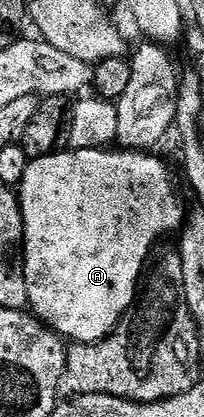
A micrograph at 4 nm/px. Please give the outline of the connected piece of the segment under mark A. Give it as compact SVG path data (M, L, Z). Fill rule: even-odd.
M59 149L53 155L31 159L20 184L28 307L66 341L101 343L107 339L138 294L142 266L154 242L165 231L177 232L184 223L182 203L165 161L137 149L114 150Z

